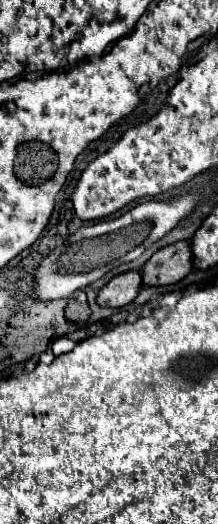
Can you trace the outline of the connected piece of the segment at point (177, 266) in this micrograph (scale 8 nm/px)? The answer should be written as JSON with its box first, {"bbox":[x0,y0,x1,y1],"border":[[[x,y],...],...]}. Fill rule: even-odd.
{"bbox":[142,239,194,287],"border":[[[186,239],[156,251],[142,269],[144,285],[158,287],[182,281],[194,269],[194,253],[190,243],[192,241]]]}

